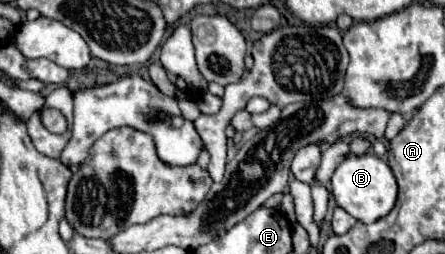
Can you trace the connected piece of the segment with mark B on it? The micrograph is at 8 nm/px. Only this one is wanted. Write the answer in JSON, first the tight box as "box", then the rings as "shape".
{"box":[331,155,397,223],"shape":[[[349,155],[333,173],[331,193],[337,205],[343,207],[357,221],[373,223],[393,209],[397,199],[397,181],[391,173],[391,167],[383,159],[375,155]]]}

